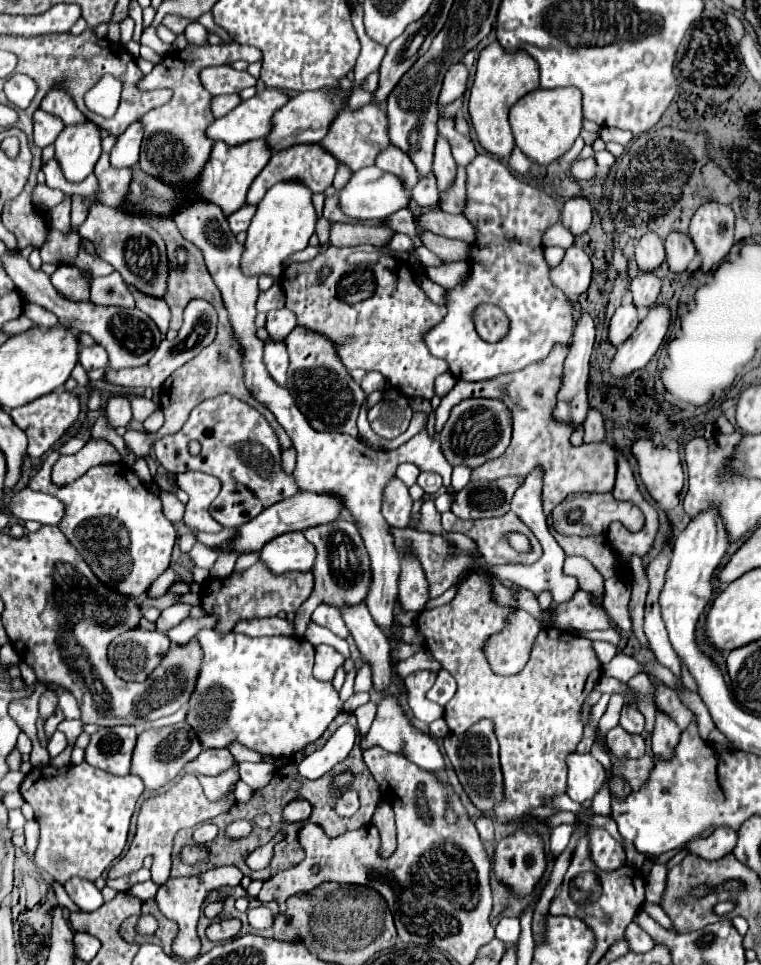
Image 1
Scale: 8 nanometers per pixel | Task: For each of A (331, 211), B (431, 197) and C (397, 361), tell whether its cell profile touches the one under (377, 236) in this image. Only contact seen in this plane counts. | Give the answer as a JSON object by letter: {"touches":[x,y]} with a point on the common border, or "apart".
{"A":{"touches":[343,221]},"B":"apart","C":{"touches":[354,246]}}

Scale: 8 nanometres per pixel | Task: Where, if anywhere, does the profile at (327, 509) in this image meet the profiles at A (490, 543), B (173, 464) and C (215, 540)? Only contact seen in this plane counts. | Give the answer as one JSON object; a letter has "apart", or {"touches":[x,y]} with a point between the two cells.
{"A":"apart","B":{"touches":[268,507]},"C":{"touches":[233,538]}}

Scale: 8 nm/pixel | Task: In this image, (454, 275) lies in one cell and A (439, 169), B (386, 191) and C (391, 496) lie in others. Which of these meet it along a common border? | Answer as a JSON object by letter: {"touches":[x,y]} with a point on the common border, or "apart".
{"A":"apart","B":"apart","C":"apart"}

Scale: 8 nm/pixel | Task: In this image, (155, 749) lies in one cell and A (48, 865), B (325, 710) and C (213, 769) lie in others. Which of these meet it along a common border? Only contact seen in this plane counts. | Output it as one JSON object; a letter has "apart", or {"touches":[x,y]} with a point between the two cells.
{"A":{"touches":[139,777]},"B":{"touches":[196,733]},"C":{"touches":[195,757]}}

